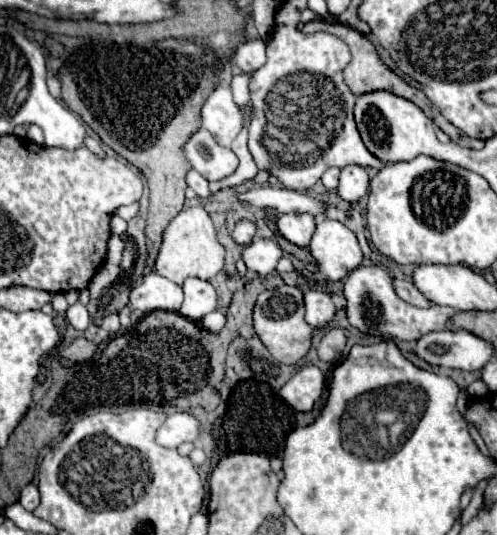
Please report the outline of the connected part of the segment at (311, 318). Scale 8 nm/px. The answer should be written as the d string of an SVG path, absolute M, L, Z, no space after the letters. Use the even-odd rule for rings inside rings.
M308 289L304 293L304 303L306 303L306 323L314 329L326 325L336 315L336 307L332 303L332 297L324 291Z

